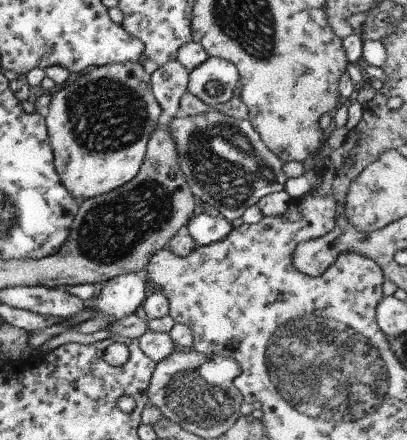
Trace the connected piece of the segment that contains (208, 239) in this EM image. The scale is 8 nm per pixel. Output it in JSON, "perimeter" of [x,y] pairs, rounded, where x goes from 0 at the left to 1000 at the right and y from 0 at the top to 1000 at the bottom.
{"perimeter":[[[496,482],[486,491],[469,491],[450,520],[484,559],[504,559],[548,545],[570,516],[555,495],[521,493]]]}

